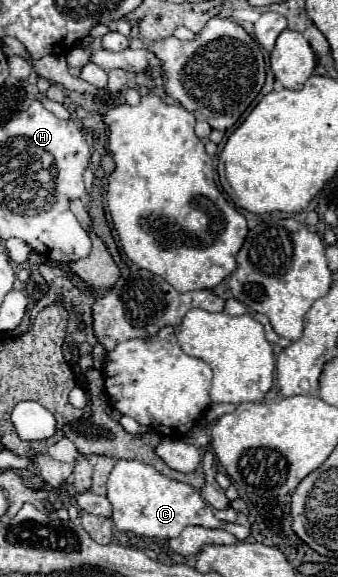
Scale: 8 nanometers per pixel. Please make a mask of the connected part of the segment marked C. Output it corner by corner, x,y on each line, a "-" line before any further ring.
120,459
116,467
110,473
108,479
108,501
114,507
112,521
120,531
134,533
138,537
158,537
158,539
172,539
182,533
188,525
200,525
200,527
212,527
212,529
226,529
236,539
246,539
250,535
250,529
240,523
226,523
218,521
214,517
214,509
202,499
200,491
180,483
172,481
164,475
160,475
154,467
144,465
140,461
124,461

